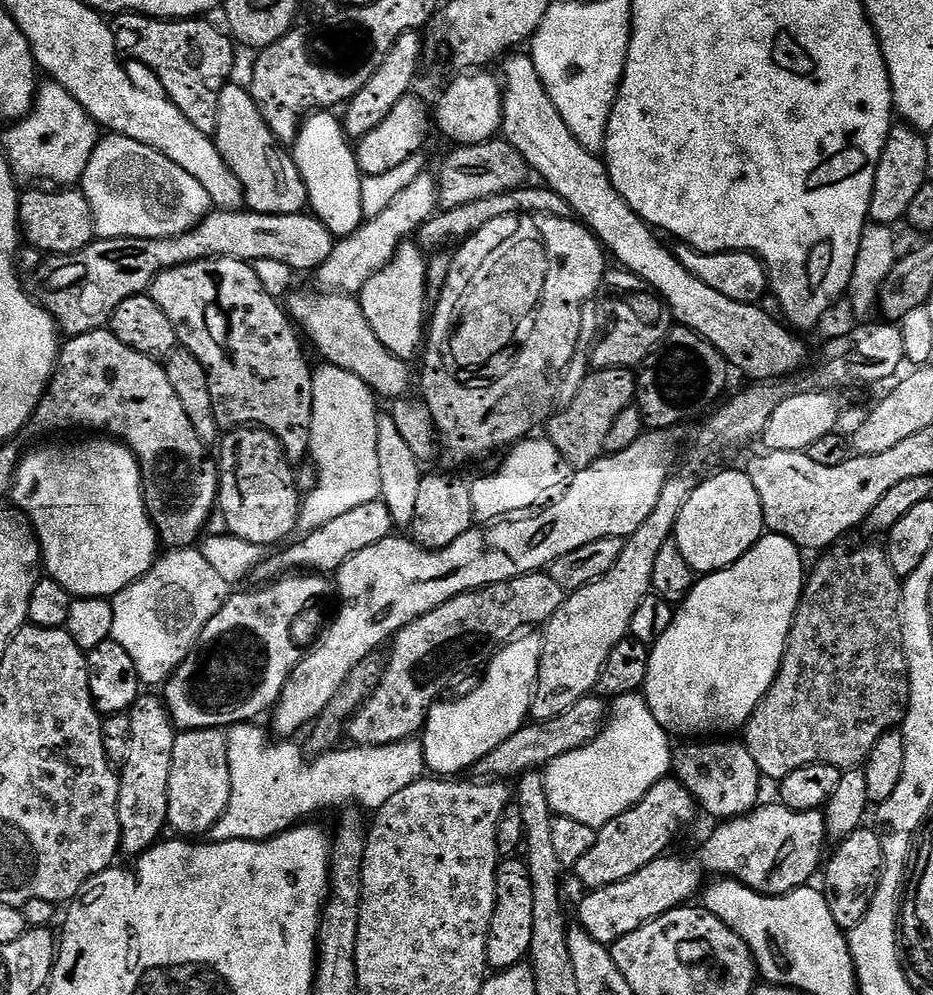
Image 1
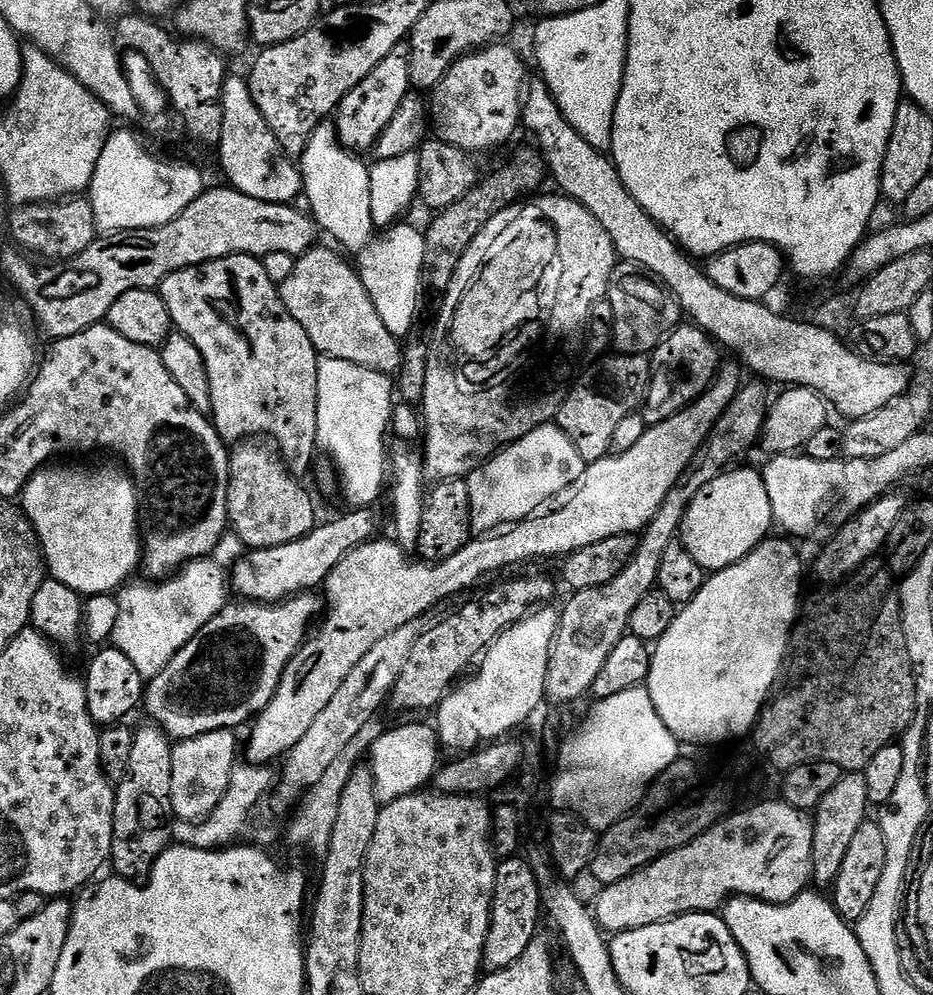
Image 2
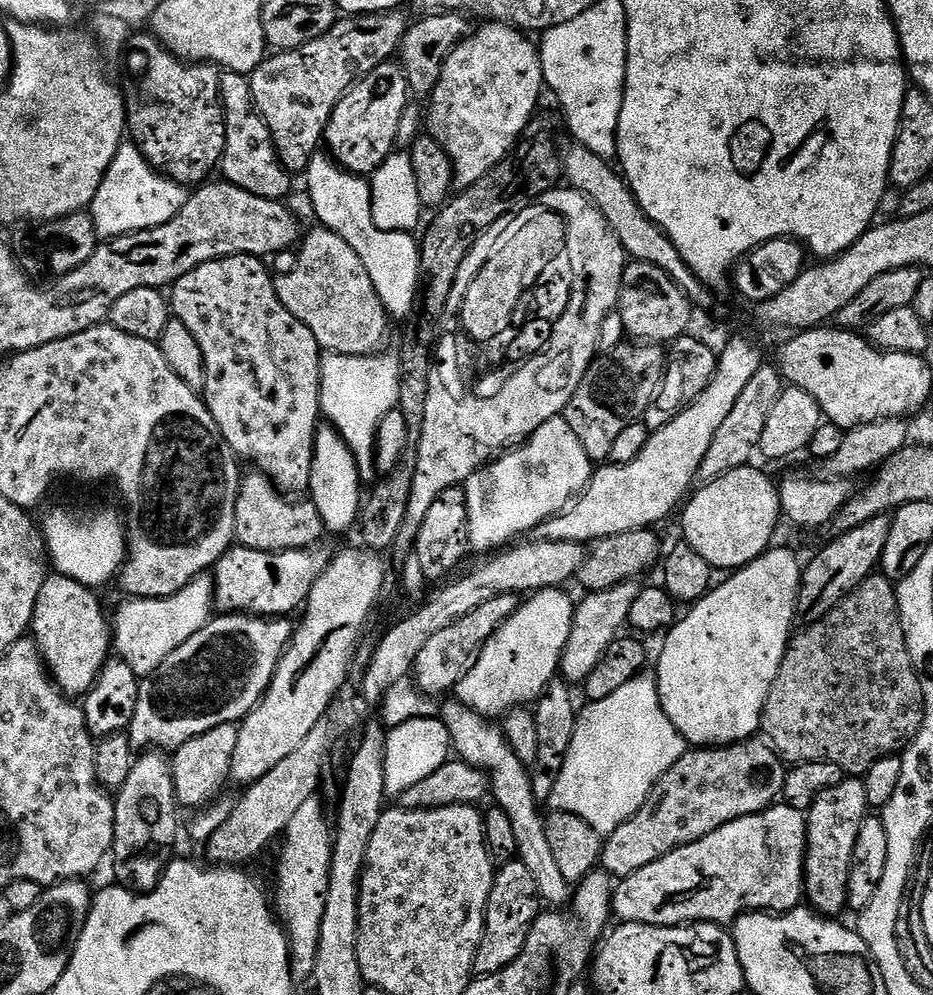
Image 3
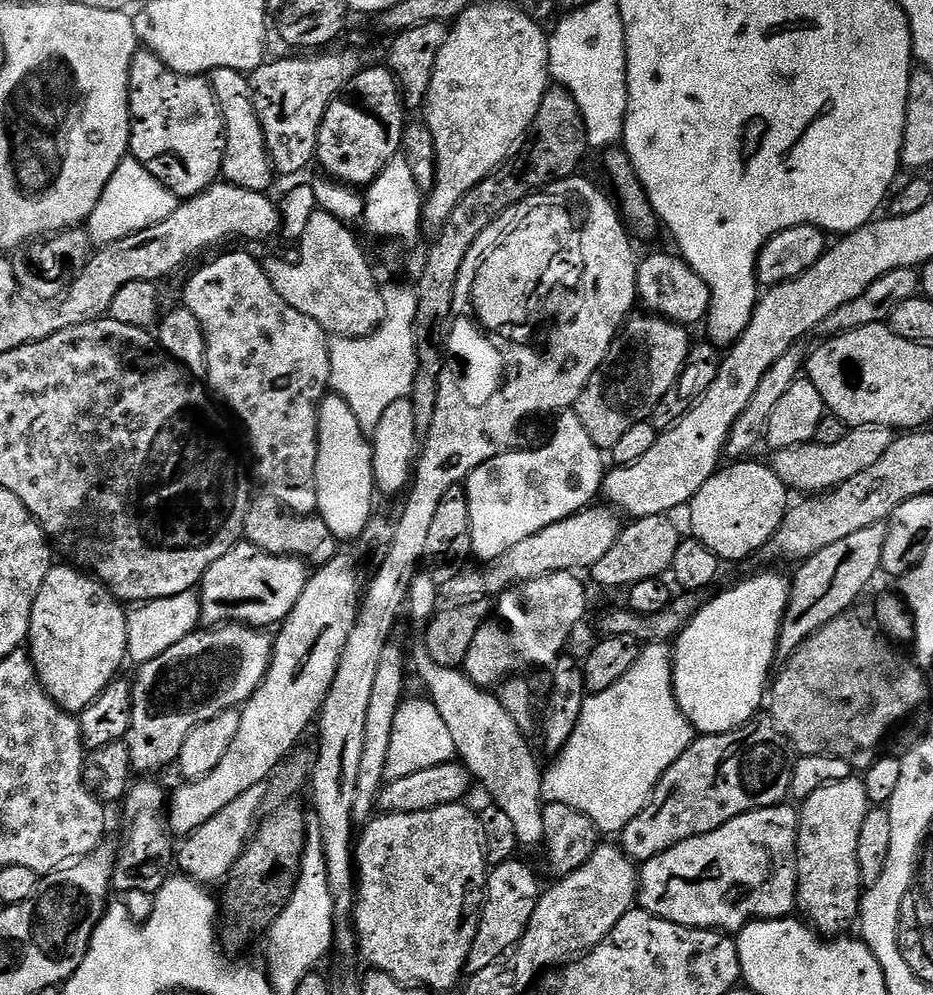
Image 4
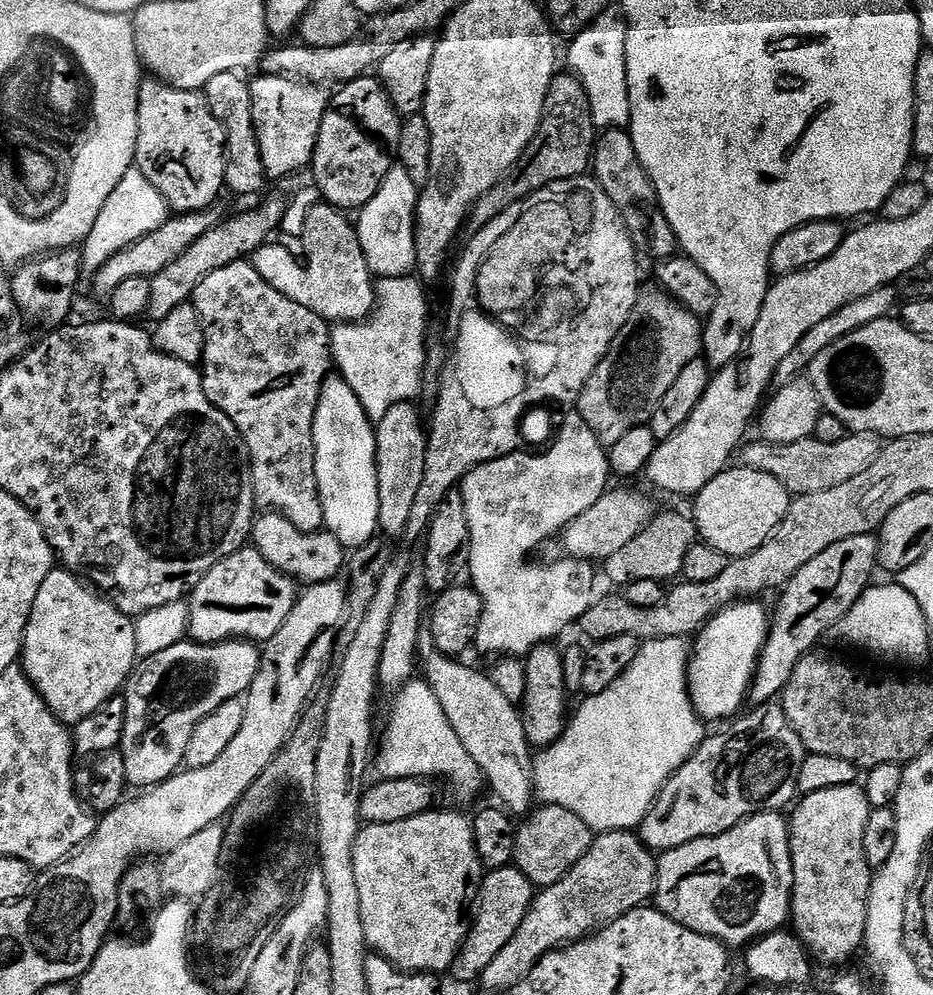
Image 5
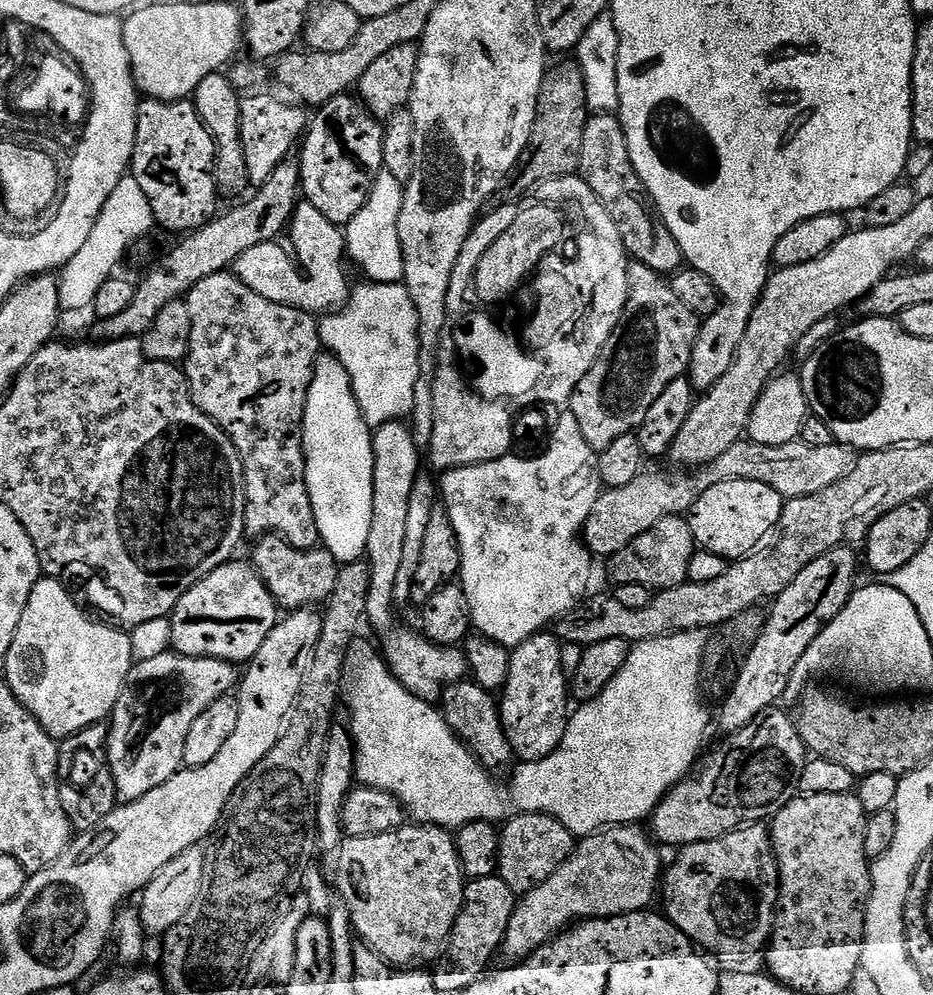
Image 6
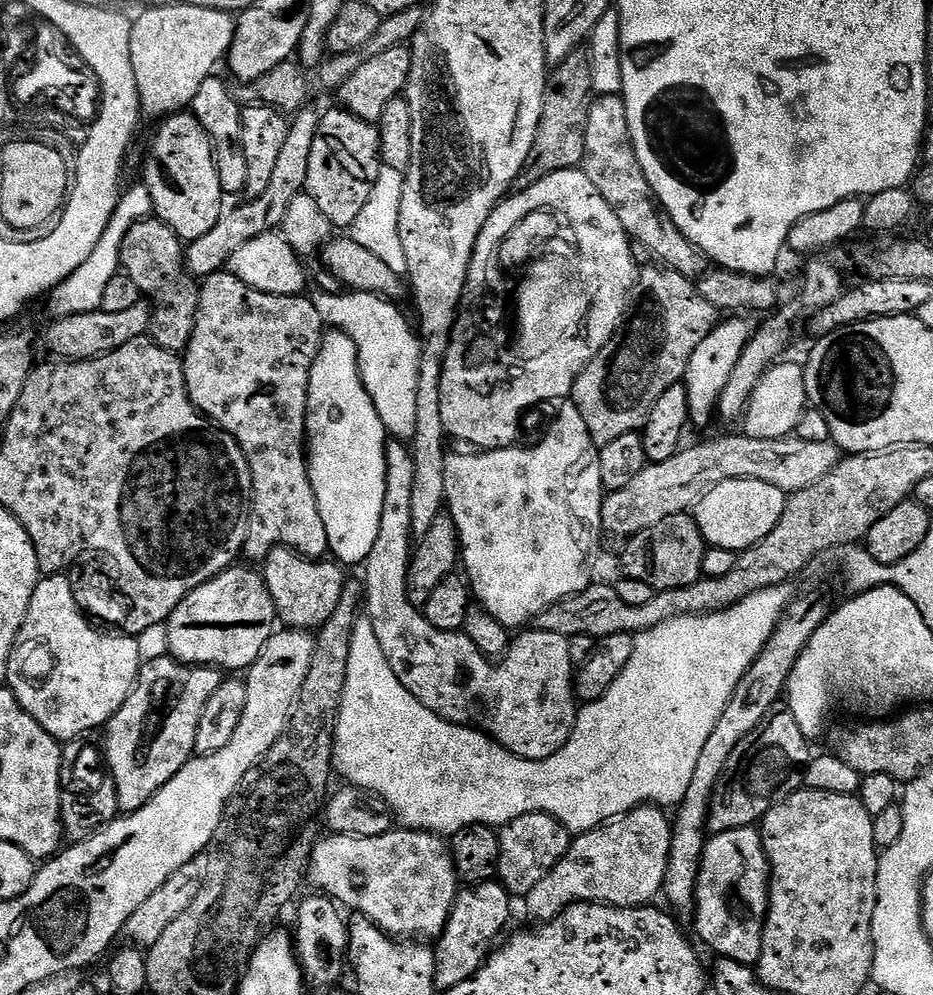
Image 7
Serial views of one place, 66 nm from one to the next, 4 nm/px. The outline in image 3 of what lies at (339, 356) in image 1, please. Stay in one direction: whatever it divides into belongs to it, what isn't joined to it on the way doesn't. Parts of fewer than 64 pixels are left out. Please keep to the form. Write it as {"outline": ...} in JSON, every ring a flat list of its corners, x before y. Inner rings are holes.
{"outline":[[316,226,307,236,308,233,299,241,294,270,275,281,280,301,284,303,286,310,290,310,290,314,294,314,294,318,310,326,314,338,325,353,338,356,373,355,388,332,390,317,374,290,374,284,370,282,370,274,366,274,366,266,362,266,358,254,354,254,353,247,338,238,338,234,334,234,329,228]]}

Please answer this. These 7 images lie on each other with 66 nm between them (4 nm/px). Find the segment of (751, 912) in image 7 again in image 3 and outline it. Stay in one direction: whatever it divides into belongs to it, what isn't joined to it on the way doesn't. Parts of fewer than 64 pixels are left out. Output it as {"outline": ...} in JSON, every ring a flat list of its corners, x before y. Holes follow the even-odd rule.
{"outline":[[777,802,771,808,762,810,758,814,750,814,738,818,734,822,726,822,726,826,718,826,706,838,698,838,698,842,684,844,681,848,675,848,670,854,658,858,658,862,650,862,650,866,642,866,642,870,634,870,634,874,623,877,615,885,612,893,612,915,617,921,626,924,653,924,663,928,679,928,681,926,695,926,697,924,731,925,740,916,750,912,762,912,765,914,783,914,791,912,793,908,799,908,804,896,804,850,807,847,808,825,805,813,794,810,789,804]]}

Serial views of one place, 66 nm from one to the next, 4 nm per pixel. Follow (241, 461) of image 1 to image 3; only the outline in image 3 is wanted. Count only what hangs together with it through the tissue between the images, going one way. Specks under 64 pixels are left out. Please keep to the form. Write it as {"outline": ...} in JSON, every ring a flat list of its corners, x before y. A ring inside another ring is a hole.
{"outline":[[256,470,253,473,240,481,236,540,245,548,270,553,317,547,323,541,320,539,326,536,326,529,316,507,304,498,285,498,263,472]]}

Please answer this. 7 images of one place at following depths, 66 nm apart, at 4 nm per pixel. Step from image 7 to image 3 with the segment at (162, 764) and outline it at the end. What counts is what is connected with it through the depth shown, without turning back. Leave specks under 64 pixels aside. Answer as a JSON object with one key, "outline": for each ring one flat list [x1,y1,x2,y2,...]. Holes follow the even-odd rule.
{"outline":[[220,614,176,650,160,666,140,681,138,710,130,713,132,725,126,735,136,750,175,750,190,738,214,730,214,726,236,724,249,716,263,698,276,673,276,667,292,643,293,621,247,614]]}

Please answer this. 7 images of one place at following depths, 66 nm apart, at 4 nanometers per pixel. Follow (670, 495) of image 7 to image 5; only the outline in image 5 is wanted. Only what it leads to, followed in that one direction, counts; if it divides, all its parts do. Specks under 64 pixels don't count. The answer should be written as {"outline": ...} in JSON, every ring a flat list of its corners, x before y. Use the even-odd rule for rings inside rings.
{"outline":[[867,432,846,434,842,442,833,444,823,444,814,438,793,444,759,443,748,442,743,445,743,467,753,468,762,474,770,474,778,478,778,482,782,482,782,486,786,486,786,490,793,497,822,494,822,490,834,490,834,486,842,486,842,482,850,482,850,478,855,478,858,474,862,474,862,470,870,467,870,462,878,458,882,447,881,437],[609,490,602,498,598,498,598,502,594,502,594,506,590,506,590,510,586,510,586,514,574,518,574,522,570,522,568,527,559,533,558,541,560,540,560,548,564,551,561,553,573,560,609,560,611,556,618,554,618,550,622,550,622,546,626,546,626,542,642,534,653,515,654,509,638,493]]}

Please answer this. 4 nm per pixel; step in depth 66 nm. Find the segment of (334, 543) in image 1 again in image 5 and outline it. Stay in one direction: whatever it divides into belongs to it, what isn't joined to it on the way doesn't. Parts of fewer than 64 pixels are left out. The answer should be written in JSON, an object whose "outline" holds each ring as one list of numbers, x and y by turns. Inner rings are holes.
{"outline":[[245,546,238,549,234,554,230,554,222,562,218,562,218,566,214,566,202,578,202,582,198,582,198,586,193,588,190,593,190,599,187,601,188,608,188,624,187,635,191,637,197,644,220,644,224,640,243,640,245,642,267,642,274,634,278,634,278,630,282,626,282,622,286,622,286,618,290,614,290,610,295,606,298,599,297,585,289,576,284,576,274,566,270,566,270,562,266,562,266,558,262,558,262,554,257,548]]}

